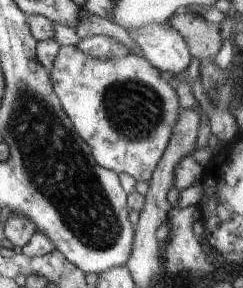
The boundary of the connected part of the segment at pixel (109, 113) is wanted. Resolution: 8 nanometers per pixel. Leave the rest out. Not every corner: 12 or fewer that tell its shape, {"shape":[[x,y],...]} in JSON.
{"shape":[[60,46],[50,75],[104,168],[149,181],[180,121],[138,55]]}

